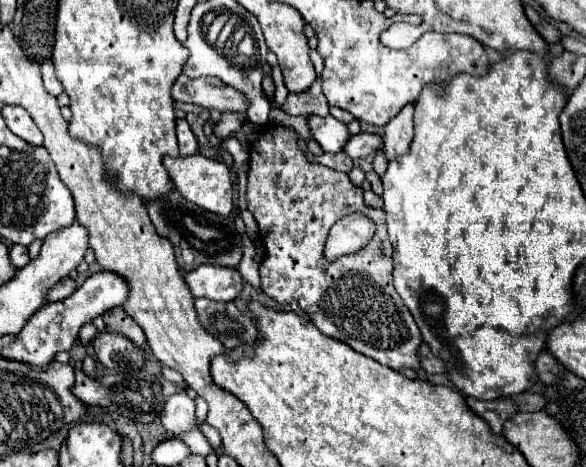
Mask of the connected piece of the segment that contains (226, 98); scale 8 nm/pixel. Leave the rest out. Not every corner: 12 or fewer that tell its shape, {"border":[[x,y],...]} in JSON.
{"border":[[217,78],[173,84],[173,100],[245,114],[245,96]]}

